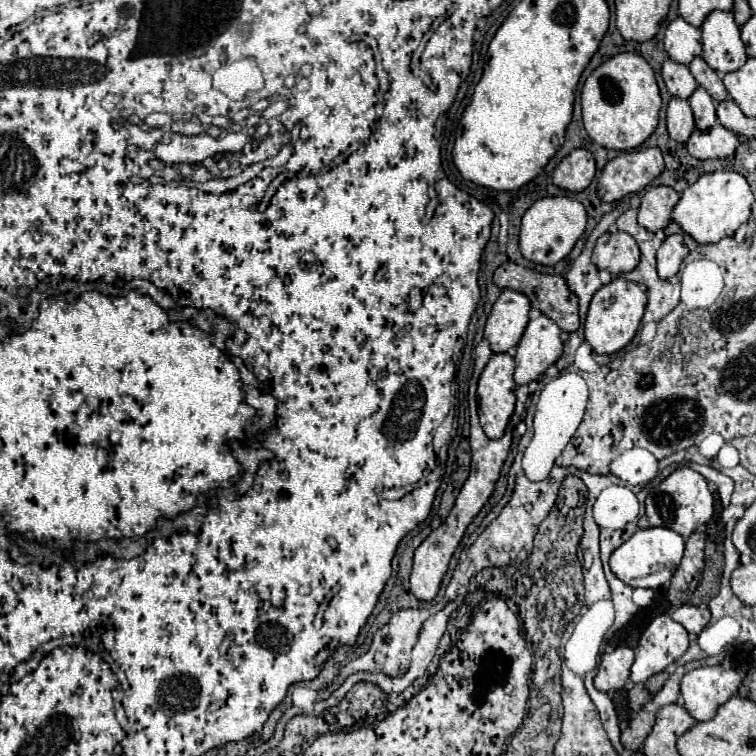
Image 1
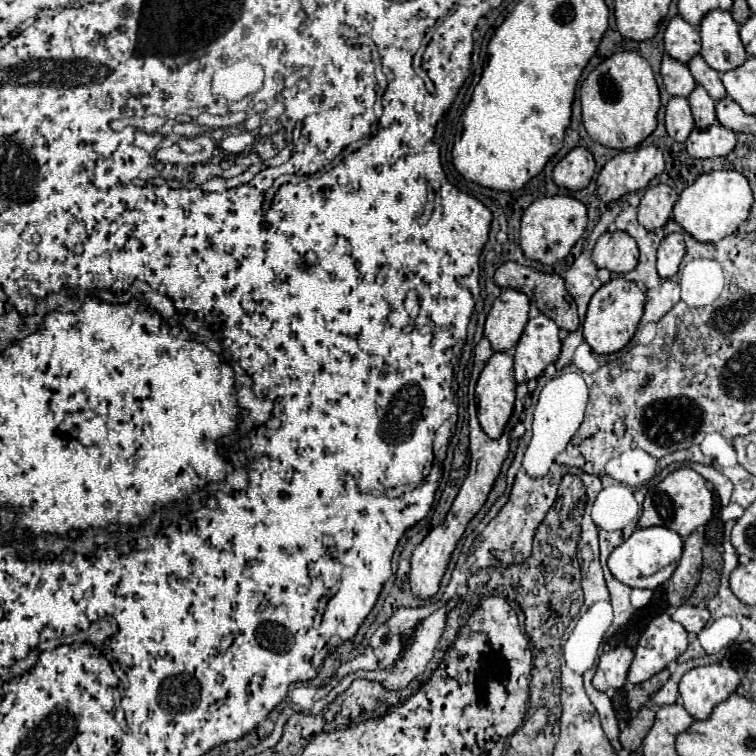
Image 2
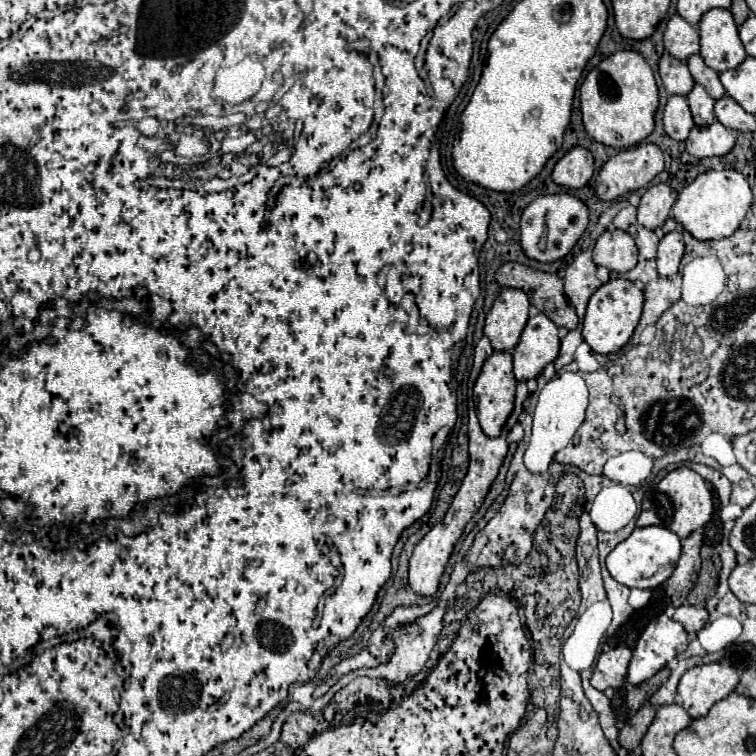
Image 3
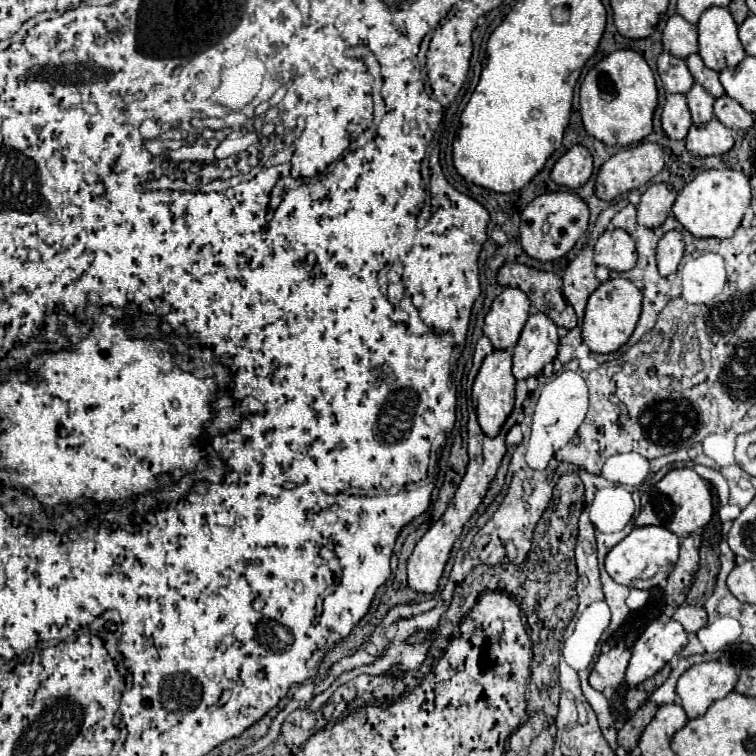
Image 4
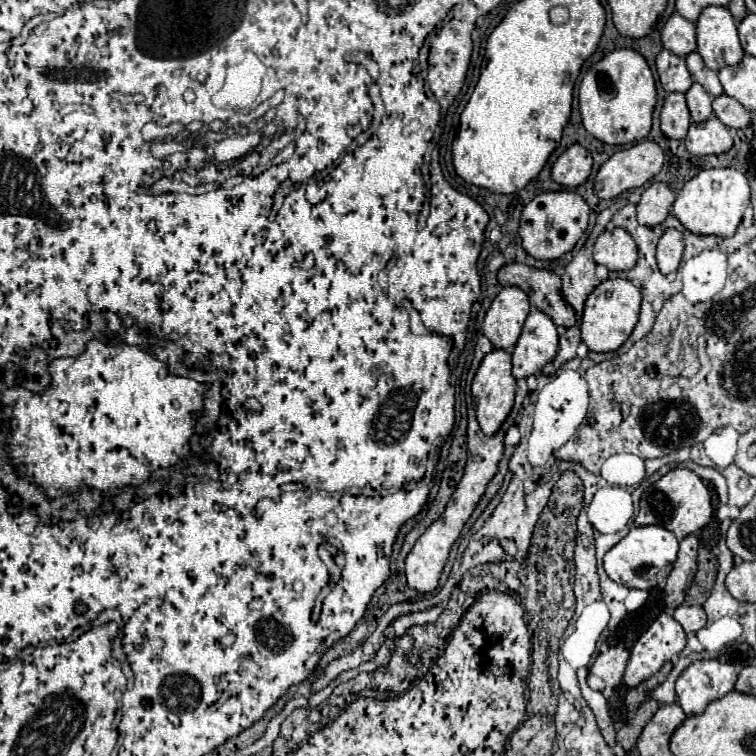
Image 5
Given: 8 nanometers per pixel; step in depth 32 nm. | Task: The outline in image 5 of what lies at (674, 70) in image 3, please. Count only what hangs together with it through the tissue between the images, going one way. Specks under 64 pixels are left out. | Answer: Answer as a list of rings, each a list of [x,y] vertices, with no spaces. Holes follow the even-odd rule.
[[[662,50],[656,58],[656,72],[666,92],[686,92],[692,86],[692,76],[682,56]]]

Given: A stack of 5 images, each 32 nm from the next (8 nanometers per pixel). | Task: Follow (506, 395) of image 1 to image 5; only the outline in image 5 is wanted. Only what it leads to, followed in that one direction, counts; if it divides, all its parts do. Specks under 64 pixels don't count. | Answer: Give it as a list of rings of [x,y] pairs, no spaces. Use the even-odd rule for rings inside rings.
[[[494,348],[492,352],[488,352],[474,376],[472,382],[472,396],[476,402],[476,418],[480,422],[480,428],[486,436],[494,436],[498,432],[498,428],[502,426],[502,422],[506,420],[506,416],[512,410],[514,404],[514,394],[516,394],[516,378],[512,376],[512,354],[508,350],[500,350]]]

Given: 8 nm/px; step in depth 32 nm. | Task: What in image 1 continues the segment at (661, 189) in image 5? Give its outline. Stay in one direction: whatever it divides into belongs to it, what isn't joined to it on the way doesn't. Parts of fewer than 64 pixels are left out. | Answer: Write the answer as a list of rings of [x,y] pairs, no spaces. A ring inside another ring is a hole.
[[[670,186],[650,188],[642,196],[642,204],[638,210],[638,224],[650,232],[664,228],[670,222],[672,208],[680,200],[680,194]]]

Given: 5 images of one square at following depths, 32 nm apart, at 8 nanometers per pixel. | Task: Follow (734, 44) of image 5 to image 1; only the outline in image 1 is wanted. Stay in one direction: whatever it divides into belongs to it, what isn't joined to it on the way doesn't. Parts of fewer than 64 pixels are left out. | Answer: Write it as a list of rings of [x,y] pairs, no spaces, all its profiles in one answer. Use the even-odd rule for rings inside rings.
[[[714,10],[702,24],[702,58],[720,74],[742,68],[748,60],[740,40],[740,26],[730,12]]]

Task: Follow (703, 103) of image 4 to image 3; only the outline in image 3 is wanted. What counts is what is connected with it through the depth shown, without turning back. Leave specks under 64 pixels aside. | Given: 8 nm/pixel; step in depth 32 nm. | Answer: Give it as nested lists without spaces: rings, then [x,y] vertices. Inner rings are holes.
[[[696,84],[686,98],[688,98],[688,106],[690,106],[696,126],[706,126],[714,122],[714,102],[716,100],[700,84]]]

